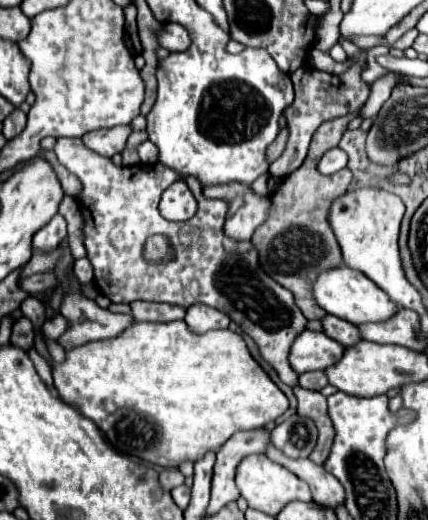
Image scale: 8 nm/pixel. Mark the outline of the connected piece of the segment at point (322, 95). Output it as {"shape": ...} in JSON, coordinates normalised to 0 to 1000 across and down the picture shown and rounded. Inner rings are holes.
{"shape":[[[832,104],[827,112],[832,112],[832,123],[808,142],[794,142],[794,146],[748,138],[748,135],[724,131],[724,127],[696,131],[692,138],[678,142],[678,150],[687,158],[687,177],[692,177],[687,196],[664,212],[668,231],[673,231],[673,246],[678,246],[678,265],[673,265],[673,281],[668,281],[664,296],[631,315],[636,342],[664,342],[668,335],[687,331],[710,312],[729,258],[743,250],[748,238],[780,231],[790,223],[808,223],[818,215],[836,212],[855,196],[864,173],[860,173],[860,162],[841,150],[841,131],[855,119],[855,104]]]}

